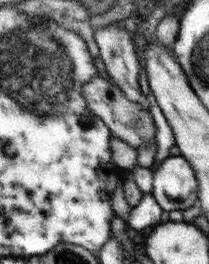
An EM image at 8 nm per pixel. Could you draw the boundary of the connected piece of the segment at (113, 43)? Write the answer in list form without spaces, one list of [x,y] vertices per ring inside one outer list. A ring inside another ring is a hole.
[[[109,23],[94,30],[94,41],[98,47],[99,59],[103,62],[105,73],[109,76],[111,84],[121,90],[125,99],[147,108],[146,102],[141,101],[143,95],[137,85],[139,63],[131,45],[131,31],[127,33],[121,27],[113,27],[113,24],[121,23]]]

